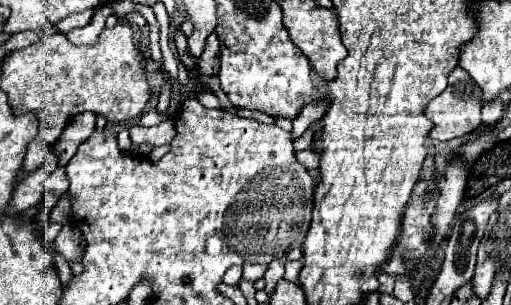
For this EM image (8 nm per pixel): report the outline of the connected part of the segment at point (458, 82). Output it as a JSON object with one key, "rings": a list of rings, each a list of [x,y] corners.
{"rings":[[[454,68],[448,74],[448,88],[440,96],[430,100],[424,110],[424,114],[434,122],[428,136],[432,140],[446,142],[446,140],[452,140],[452,138],[458,138],[458,136],[472,132],[476,126],[480,126],[480,108],[482,108],[482,92],[472,82],[472,78],[466,74],[466,70]]]}

